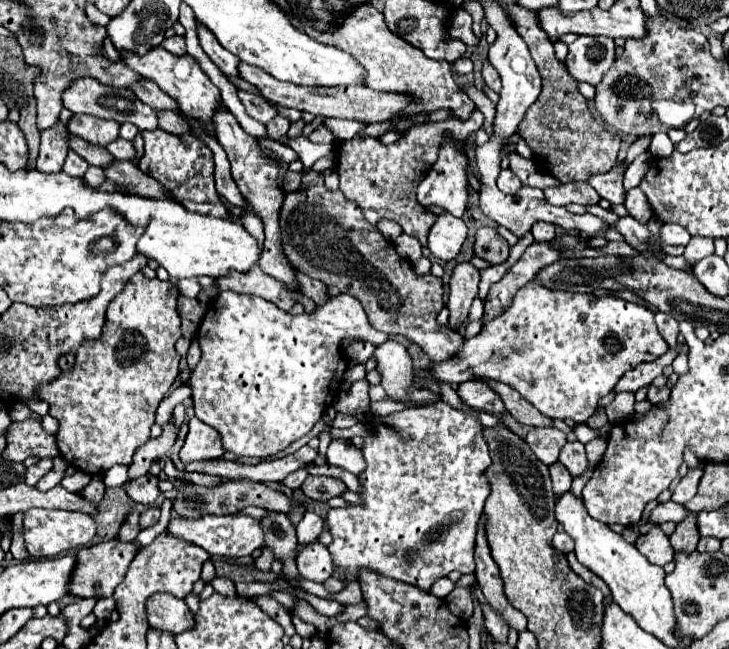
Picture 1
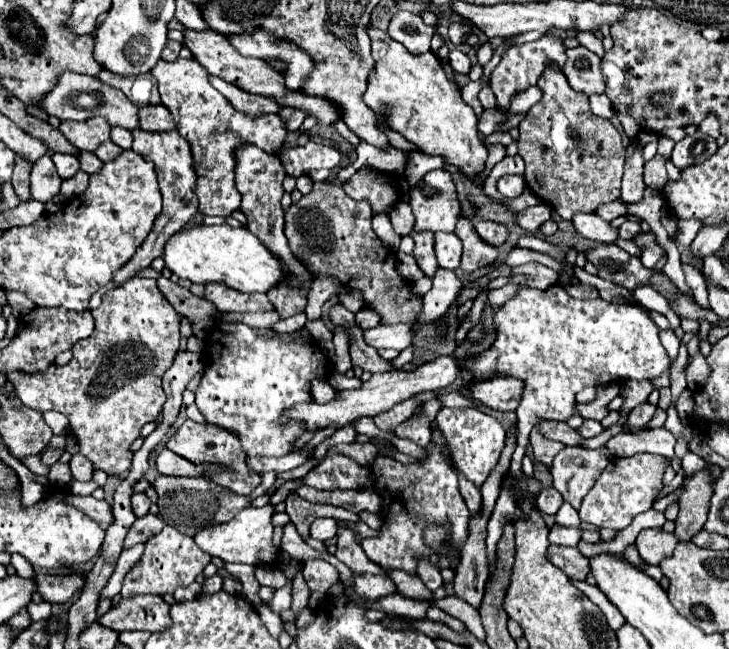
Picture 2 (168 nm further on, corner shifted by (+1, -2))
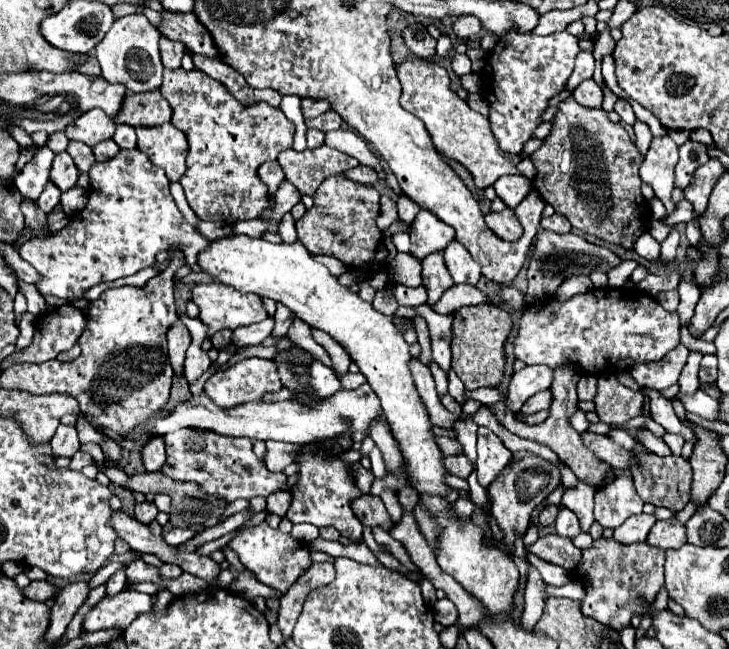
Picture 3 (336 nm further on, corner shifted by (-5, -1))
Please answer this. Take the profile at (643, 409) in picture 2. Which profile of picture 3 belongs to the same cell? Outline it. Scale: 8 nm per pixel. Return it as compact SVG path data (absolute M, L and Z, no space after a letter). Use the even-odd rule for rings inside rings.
M635 440L635 448L631 450L635 464L631 464L631 476L635 480L637 494L655 506L665 506L675 512L683 510L685 504L689 502L689 488L691 488L691 464L685 460L667 460L661 456L655 456L645 444Z

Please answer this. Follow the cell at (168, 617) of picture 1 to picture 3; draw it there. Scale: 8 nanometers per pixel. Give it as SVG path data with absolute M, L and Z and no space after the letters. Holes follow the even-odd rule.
M123 590L117 596L103 598L83 620L83 628L95 630L125 630L139 614L153 610L153 596L135 590Z

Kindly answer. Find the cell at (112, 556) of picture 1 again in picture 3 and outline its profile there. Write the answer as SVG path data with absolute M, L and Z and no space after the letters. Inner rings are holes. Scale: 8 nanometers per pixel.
M47 580L31 582L31 584L23 590L23 594L25 594L27 598L37 600L37 602L45 602L45 600L53 598L57 592L59 592L59 588L57 588L57 586L53 586L51 582L47 582Z

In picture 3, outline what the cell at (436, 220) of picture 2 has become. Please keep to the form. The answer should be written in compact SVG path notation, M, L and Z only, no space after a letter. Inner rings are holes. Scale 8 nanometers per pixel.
M419 210L411 224L411 254L423 260L427 254L445 250L445 246L455 238L455 230L441 222L429 210Z

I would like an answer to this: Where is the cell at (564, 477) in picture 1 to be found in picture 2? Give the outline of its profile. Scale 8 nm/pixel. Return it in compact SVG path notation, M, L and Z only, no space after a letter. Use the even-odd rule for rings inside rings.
M555 487L543 489L543 491L539 493L539 497L537 497L537 509L539 509L541 513L555 515L561 505L563 505L563 499L561 499L561 495L557 495L557 489L555 489Z

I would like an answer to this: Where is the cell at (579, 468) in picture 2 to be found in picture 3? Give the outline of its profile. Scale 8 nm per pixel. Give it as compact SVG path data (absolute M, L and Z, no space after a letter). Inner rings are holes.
M579 482L575 488L567 488L561 498L561 504L577 514L583 532L587 532L591 524L595 522L593 520L593 494L595 494L595 486Z

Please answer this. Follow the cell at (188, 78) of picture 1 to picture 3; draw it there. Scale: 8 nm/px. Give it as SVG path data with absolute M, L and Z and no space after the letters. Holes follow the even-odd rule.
M163 70L163 84L159 88L161 96L171 104L173 118L171 124L185 132L189 140L187 154L187 172L181 178L181 186L185 190L187 202L191 210L201 220L223 220L223 222L239 222L249 218L259 218L261 210L267 206L267 186L259 180L257 168L267 160L277 160L277 156L293 148L295 124L283 114L281 108L273 108L267 102L259 102L253 106L241 106L235 98L219 86L207 74L199 74L199 70Z

